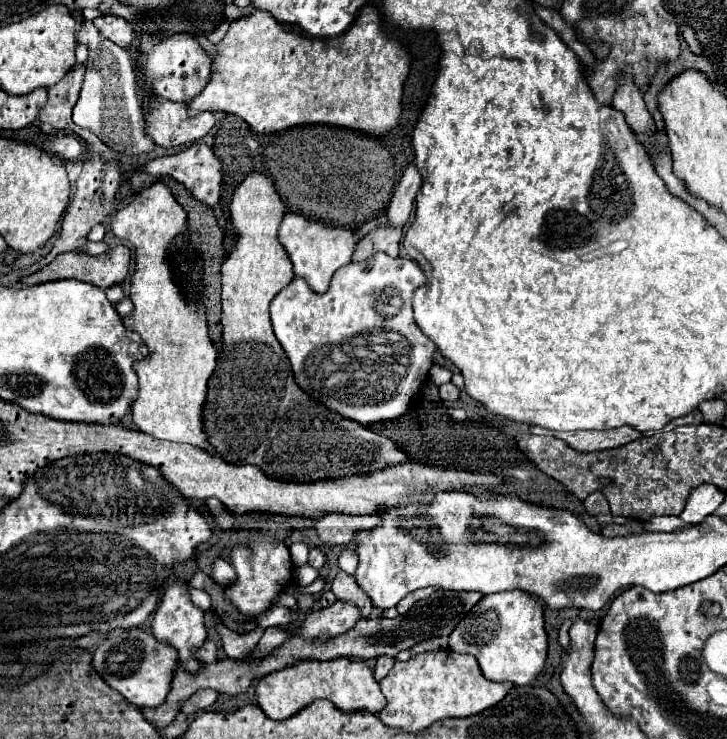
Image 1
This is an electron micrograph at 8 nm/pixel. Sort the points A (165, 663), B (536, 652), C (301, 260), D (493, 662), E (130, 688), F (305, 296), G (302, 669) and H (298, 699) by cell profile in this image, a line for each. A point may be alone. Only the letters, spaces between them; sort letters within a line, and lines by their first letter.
A E
B D
C
F
G H

